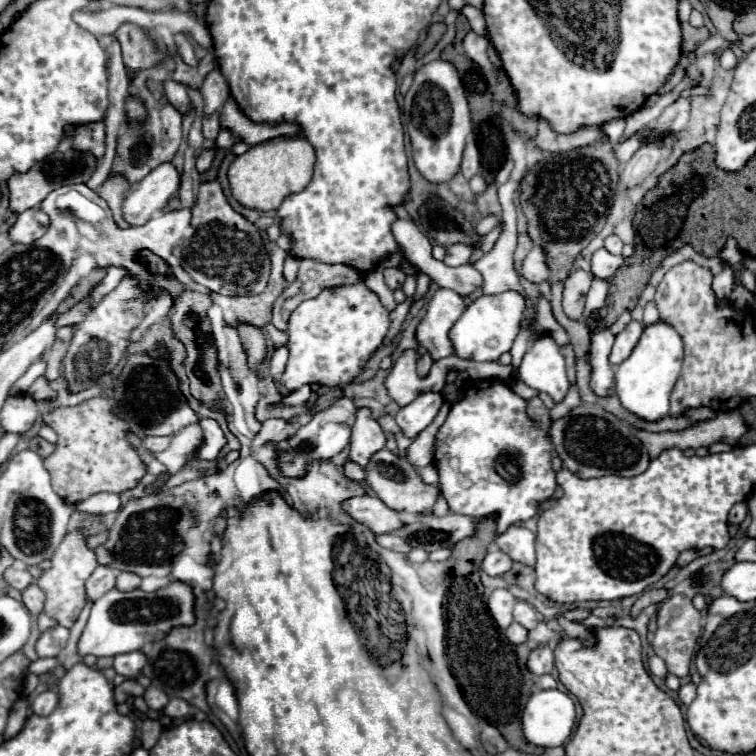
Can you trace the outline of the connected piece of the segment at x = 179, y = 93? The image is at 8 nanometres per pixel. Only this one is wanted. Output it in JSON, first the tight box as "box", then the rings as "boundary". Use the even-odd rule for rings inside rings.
{"box":[164,81,190,115],"boundary":[[[166,81],[164,87],[166,87],[166,97],[172,103],[172,107],[176,107],[176,111],[186,115],[190,111],[190,97],[188,97],[186,87],[176,81]]]}

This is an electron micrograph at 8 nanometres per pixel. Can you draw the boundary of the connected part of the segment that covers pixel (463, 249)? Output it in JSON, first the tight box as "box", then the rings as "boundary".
{"box":[444,243,472,267],"boundary":[[[456,243],[456,245],[448,247],[446,257],[444,257],[444,263],[446,263],[448,267],[464,265],[464,263],[468,263],[468,261],[470,261],[470,253],[472,253],[472,247],[462,245],[462,243]]]}

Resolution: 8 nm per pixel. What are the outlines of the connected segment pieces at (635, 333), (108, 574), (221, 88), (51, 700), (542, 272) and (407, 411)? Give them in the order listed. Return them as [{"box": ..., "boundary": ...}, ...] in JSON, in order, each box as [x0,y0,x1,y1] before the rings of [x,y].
[{"box":[610,321,644,365],"boundary":[[[632,321],[632,323],[628,323],[628,327],[620,335],[616,335],[614,347],[610,351],[610,363],[612,365],[622,363],[632,353],[632,349],[636,347],[636,343],[638,343],[638,339],[642,335],[642,329],[644,329],[642,323]]]},{"box":[86,567,116,603],"boundary":[[[96,567],[96,571],[86,581],[86,599],[94,603],[96,599],[100,599],[100,595],[114,589],[114,583],[116,583],[116,573],[110,567]]]},{"box":[200,69,230,115],"boundary":[[[218,69],[208,73],[208,77],[202,83],[200,93],[202,93],[202,99],[204,99],[204,113],[206,115],[216,113],[230,99],[228,81],[224,79],[224,75]]]},{"box":[32,691,58,715],"boundary":[[[44,691],[44,693],[40,693],[40,695],[34,699],[32,711],[34,711],[36,715],[50,715],[56,705],[58,705],[58,693],[54,693],[54,691]]]},{"box":[520,243,550,283],"boundary":[[[538,243],[526,255],[526,259],[522,263],[522,269],[520,269],[520,275],[530,283],[542,283],[550,277],[550,271],[548,271],[546,261],[544,261],[544,251]]]},{"box":[396,393,442,439],"boundary":[[[422,393],[416,401],[396,413],[396,423],[408,439],[418,437],[436,417],[442,405],[442,393]]]}]

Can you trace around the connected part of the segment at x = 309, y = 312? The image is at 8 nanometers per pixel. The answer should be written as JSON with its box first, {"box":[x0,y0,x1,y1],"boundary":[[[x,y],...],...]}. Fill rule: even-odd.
{"box":[282,283,390,389],"boundary":[[[364,283],[326,287],[318,297],[300,303],[288,319],[290,359],[282,373],[282,383],[288,389],[298,389],[306,383],[344,389],[360,375],[372,353],[380,349],[390,327],[388,315],[376,293],[368,291]]]}

